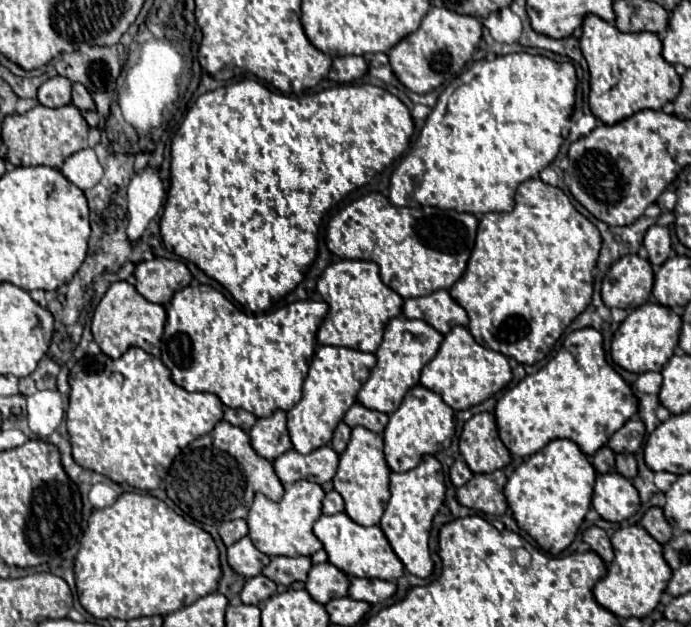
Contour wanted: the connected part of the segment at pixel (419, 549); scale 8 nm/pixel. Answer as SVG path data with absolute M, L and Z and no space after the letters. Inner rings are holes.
M425 456L423 462L403 474L391 474L391 500L381 518L381 530L385 532L395 554L413 576L427 578L433 570L433 560L429 552L429 530L437 510L445 500L445 478L441 464L435 456Z

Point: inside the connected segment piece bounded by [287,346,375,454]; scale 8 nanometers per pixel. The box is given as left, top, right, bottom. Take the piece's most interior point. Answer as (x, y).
(336, 374)

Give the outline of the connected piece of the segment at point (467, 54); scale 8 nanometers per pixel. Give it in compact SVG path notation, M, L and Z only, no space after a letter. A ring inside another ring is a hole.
M431 6L419 30L415 30L389 50L391 68L401 84L405 84L409 90L417 94L427 94L459 76L481 40L481 30L483 24L473 16L463 16L447 8Z

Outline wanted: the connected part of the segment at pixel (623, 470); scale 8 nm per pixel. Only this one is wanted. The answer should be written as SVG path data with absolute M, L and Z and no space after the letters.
M617 454L617 472L625 478L637 476L637 460L633 454Z

